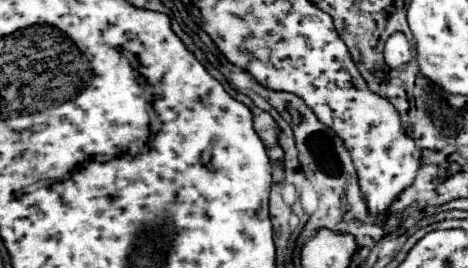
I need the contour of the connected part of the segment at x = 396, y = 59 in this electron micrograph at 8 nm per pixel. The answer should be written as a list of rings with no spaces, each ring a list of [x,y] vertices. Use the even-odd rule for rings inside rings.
[[[395,33],[385,43],[385,63],[389,67],[401,67],[411,61],[411,45],[403,33]]]

